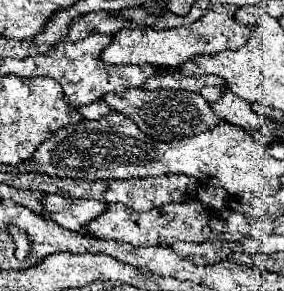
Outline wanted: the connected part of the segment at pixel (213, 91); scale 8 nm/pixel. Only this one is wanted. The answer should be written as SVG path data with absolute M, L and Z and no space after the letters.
M204 86L204 88L200 90L202 98L204 98L204 100L208 100L210 104L214 104L216 100L220 100L220 98L222 98L222 92L224 92L224 88L222 88L222 86Z

